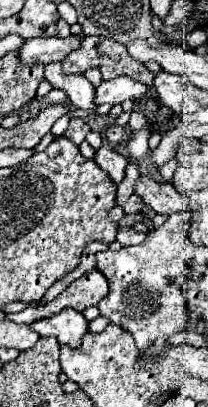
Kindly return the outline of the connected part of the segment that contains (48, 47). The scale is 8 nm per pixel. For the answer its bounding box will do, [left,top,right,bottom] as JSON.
[18,36,80,66]

